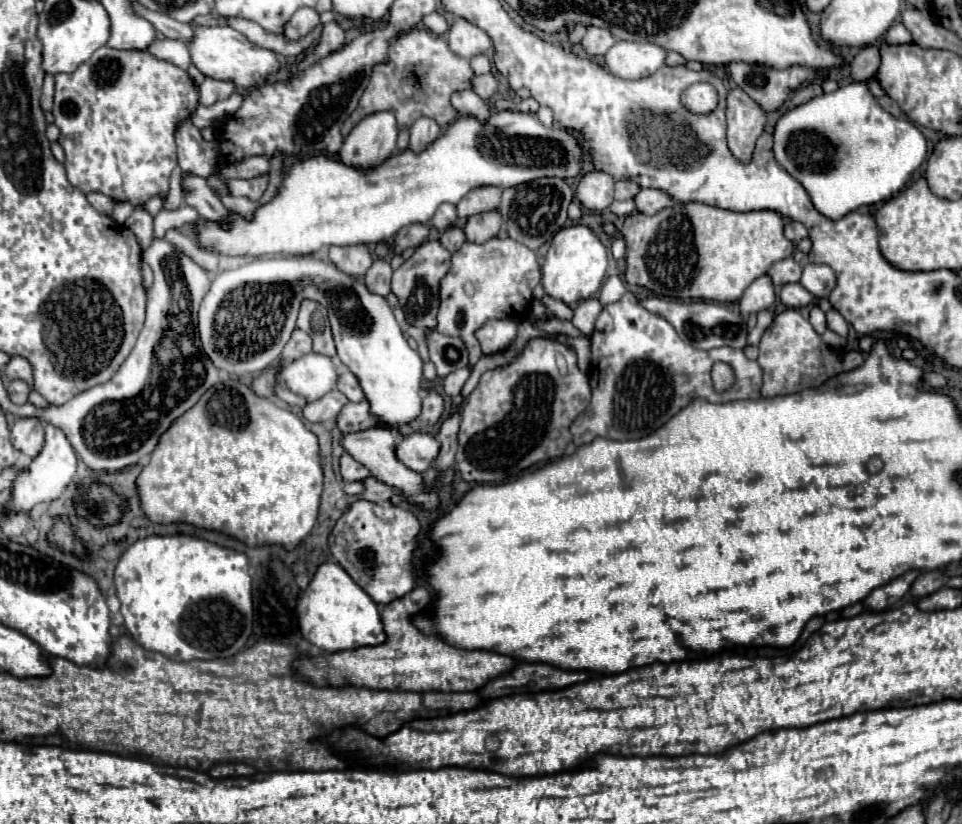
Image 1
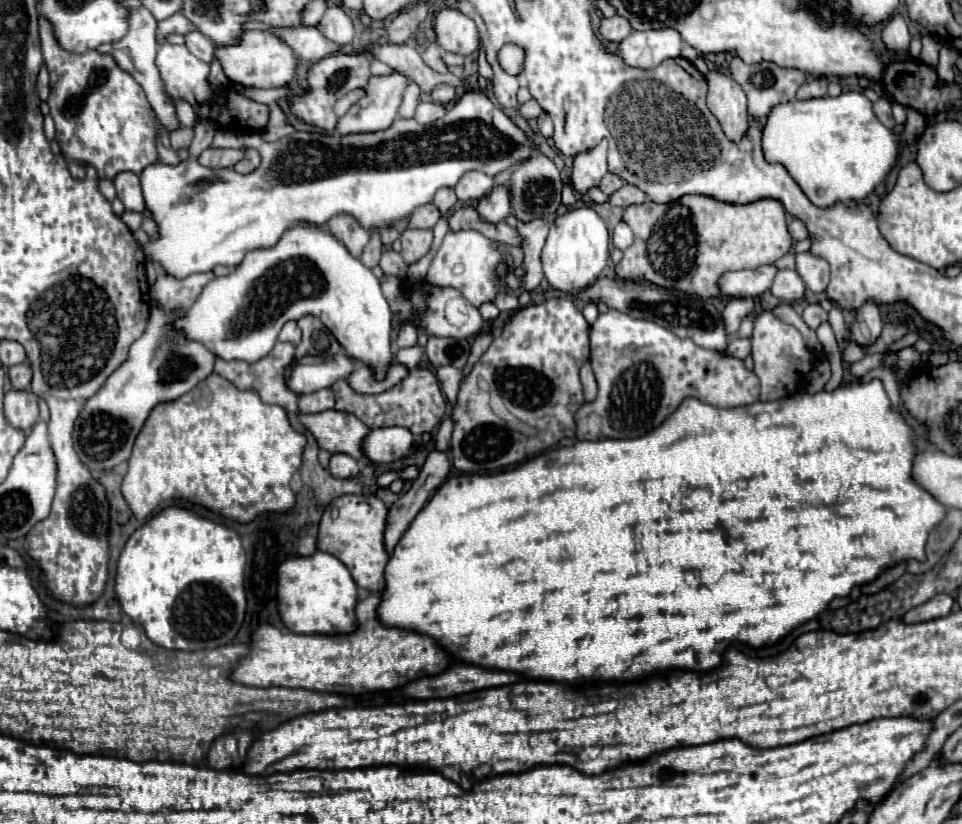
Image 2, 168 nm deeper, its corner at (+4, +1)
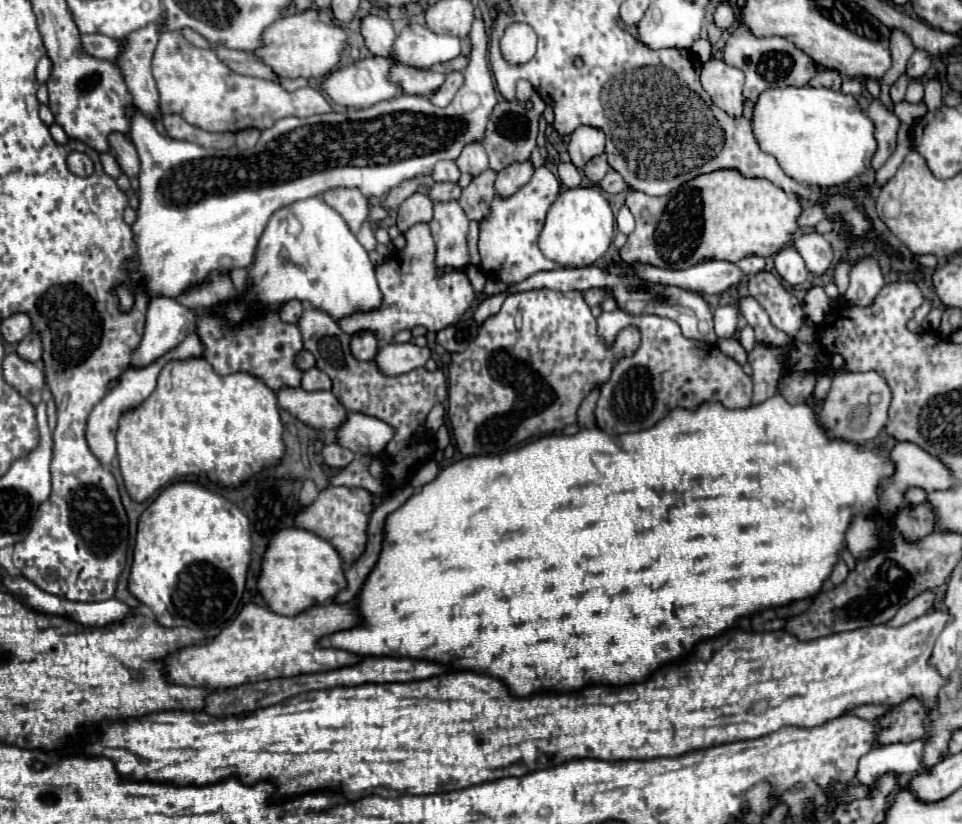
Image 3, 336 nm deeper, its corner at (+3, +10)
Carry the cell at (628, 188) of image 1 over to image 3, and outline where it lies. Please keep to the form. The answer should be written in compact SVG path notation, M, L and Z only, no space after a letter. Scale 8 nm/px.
M602 154L602 156L594 156L592 160L588 160L582 172L584 172L584 176L586 176L592 184L598 184L608 170L610 170L610 166L608 166L608 162L606 162L606 156Z

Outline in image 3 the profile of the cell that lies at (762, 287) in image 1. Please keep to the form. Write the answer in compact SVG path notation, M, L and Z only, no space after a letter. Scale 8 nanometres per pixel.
M726 304L714 310L714 330L718 338L732 338L736 332L736 322L738 322L736 306Z

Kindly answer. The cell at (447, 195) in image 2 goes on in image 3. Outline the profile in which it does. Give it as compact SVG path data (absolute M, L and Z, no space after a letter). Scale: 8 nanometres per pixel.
M440 160L434 166L432 178L434 178L434 182L458 182L460 170L458 170L456 162L452 162L452 160Z

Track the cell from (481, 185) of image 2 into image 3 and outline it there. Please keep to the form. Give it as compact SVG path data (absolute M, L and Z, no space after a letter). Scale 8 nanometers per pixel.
M478 140L470 142L468 146L464 146L460 156L456 158L456 164L460 172L470 172L472 176L478 176L482 170L488 168L488 156L484 146Z

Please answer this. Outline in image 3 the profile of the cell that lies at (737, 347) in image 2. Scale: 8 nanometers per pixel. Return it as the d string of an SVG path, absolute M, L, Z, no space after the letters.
M730 338L730 340L718 340L718 348L720 348L722 354L734 358L740 366L746 362L746 350L740 346L738 340L734 340L734 338Z

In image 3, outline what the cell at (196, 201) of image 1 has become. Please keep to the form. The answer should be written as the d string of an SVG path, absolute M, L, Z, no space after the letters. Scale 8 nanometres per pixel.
M162 18L146 28L130 32L122 40L122 50L114 60L126 80L134 106L140 108L140 112L144 112L148 118L160 118L158 90L154 78L150 76L150 60L160 36L158 24L162 24Z

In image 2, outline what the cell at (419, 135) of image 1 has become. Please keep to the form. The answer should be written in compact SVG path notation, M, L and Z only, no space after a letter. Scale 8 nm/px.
M421 101L417 111L415 111L415 121L421 123L421 125L431 125L433 121L441 119L445 115L445 107L443 105L437 105L433 101Z

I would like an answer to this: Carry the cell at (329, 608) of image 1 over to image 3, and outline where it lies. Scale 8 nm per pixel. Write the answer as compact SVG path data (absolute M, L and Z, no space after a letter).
M284 528L270 538L262 556L258 592L272 612L296 616L314 604L332 600L342 588L346 588L342 560L332 544L302 528Z

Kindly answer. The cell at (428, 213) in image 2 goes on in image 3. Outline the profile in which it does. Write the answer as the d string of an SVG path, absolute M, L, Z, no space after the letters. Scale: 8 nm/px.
M436 182L430 190L430 200L456 200L460 198L462 186L454 184L454 182Z

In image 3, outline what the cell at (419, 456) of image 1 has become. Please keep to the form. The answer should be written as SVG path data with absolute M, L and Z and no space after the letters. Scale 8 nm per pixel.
M348 412L346 420L336 430L338 444L354 454L380 454L384 452L394 430L372 416L360 412Z

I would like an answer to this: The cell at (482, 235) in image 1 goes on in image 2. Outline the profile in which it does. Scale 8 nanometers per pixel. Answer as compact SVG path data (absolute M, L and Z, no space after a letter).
M505 185L495 187L477 203L477 213L485 223L499 223L509 217L509 191Z

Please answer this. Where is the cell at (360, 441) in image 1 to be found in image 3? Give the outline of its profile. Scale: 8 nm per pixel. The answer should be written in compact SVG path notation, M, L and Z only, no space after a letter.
M284 386L276 392L276 398L284 410L312 428L336 430L346 420L346 408L338 404L336 396L330 390L306 392L300 386Z

